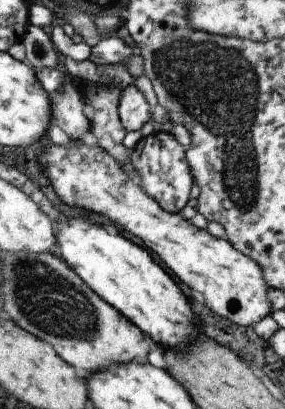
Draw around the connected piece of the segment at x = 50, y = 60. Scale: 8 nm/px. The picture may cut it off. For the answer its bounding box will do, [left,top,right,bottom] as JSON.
[22,24,60,68]

